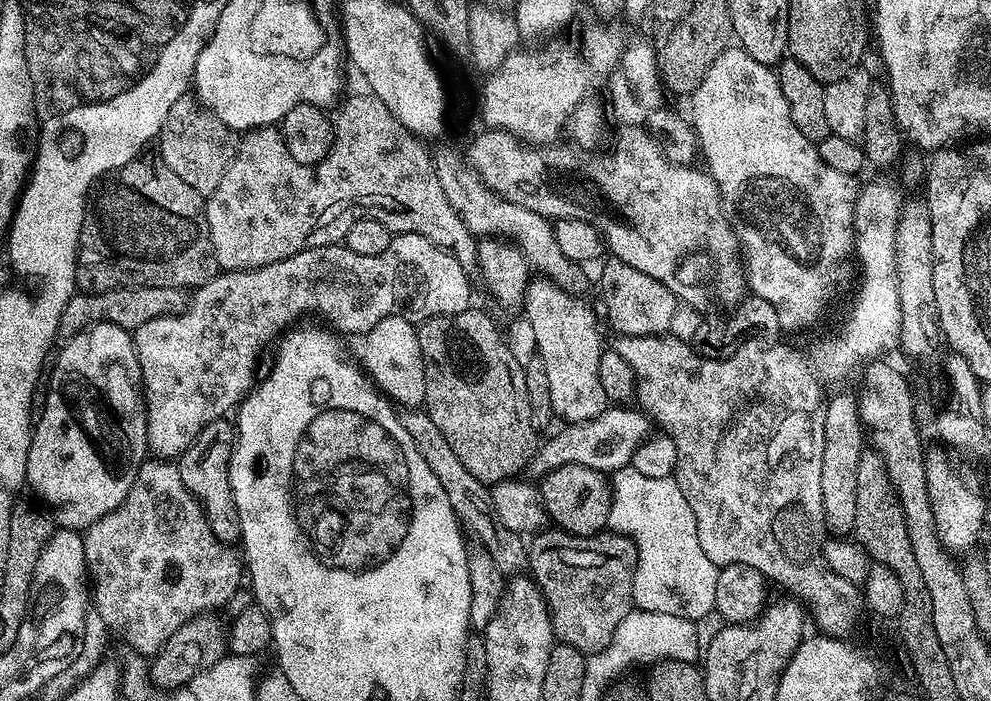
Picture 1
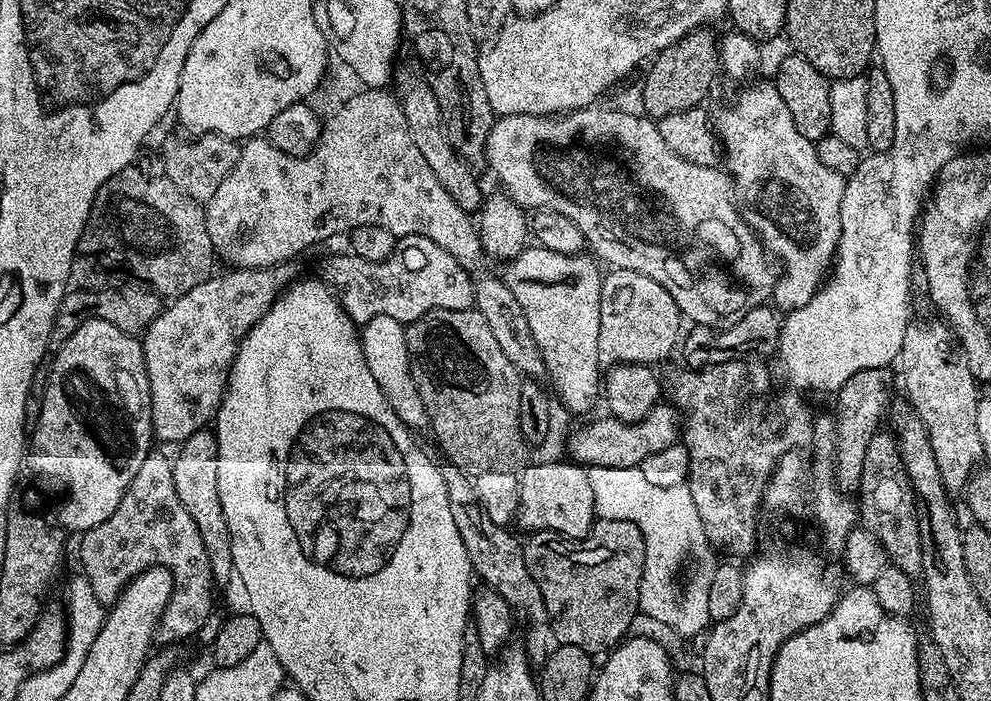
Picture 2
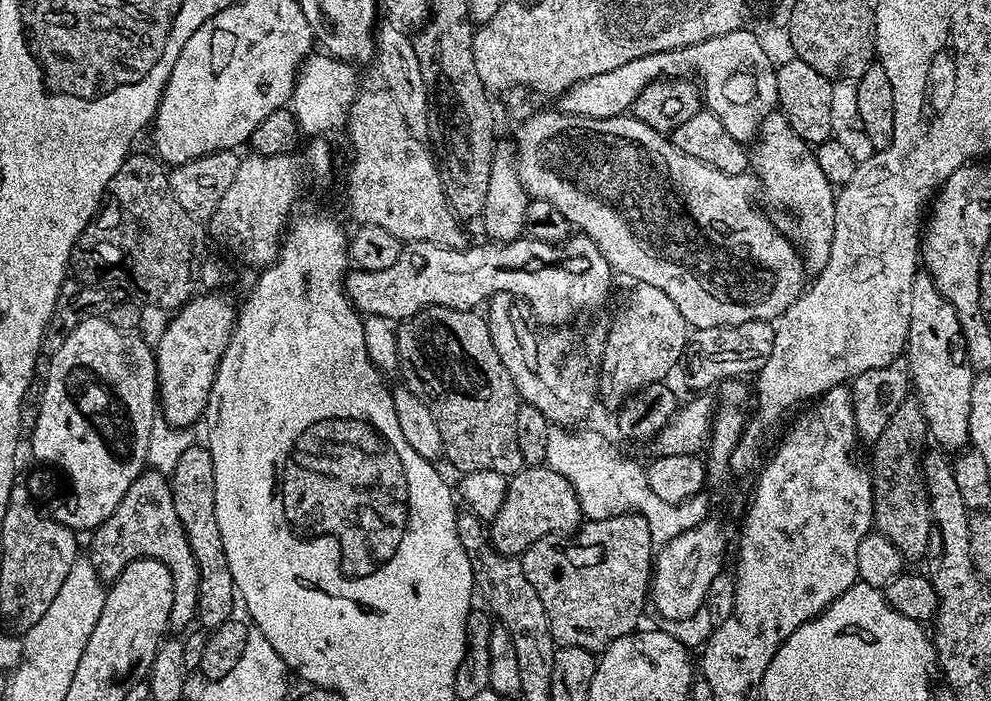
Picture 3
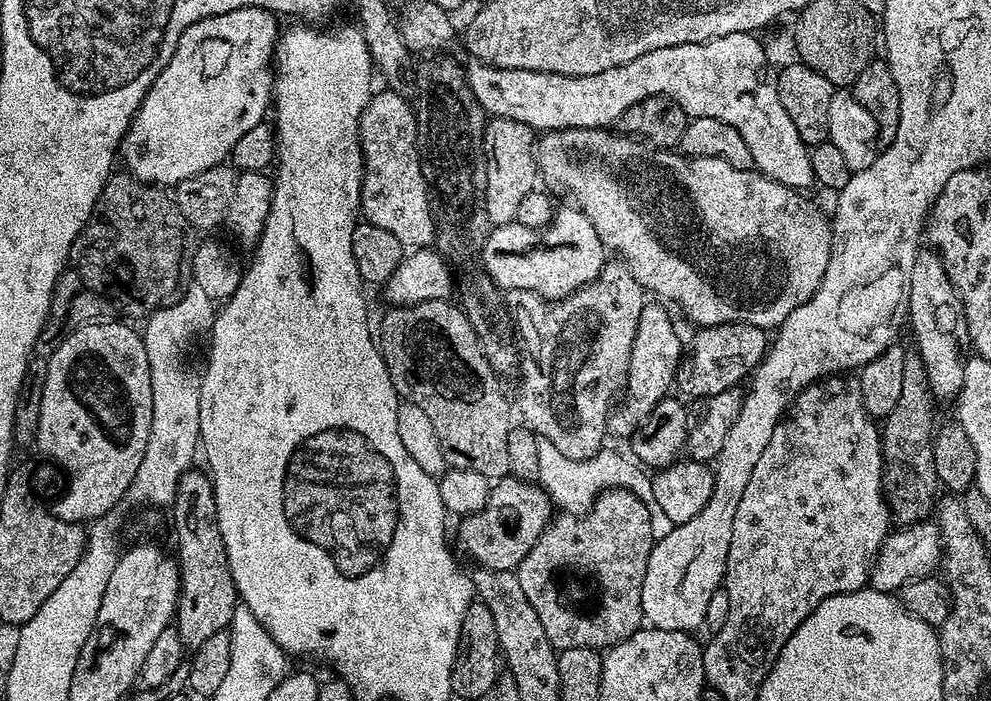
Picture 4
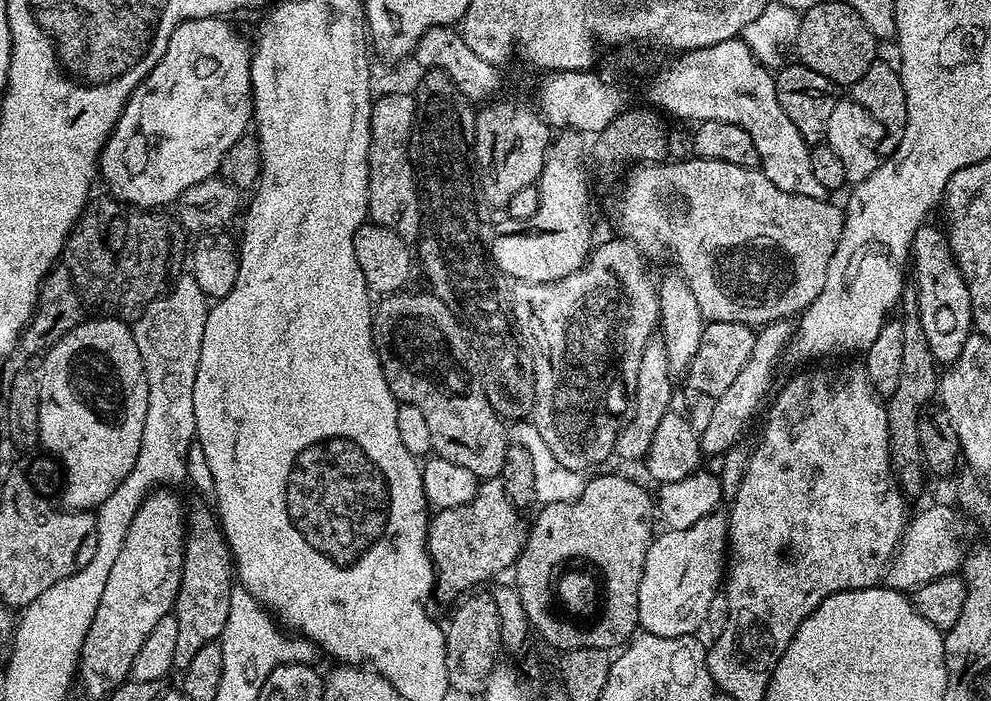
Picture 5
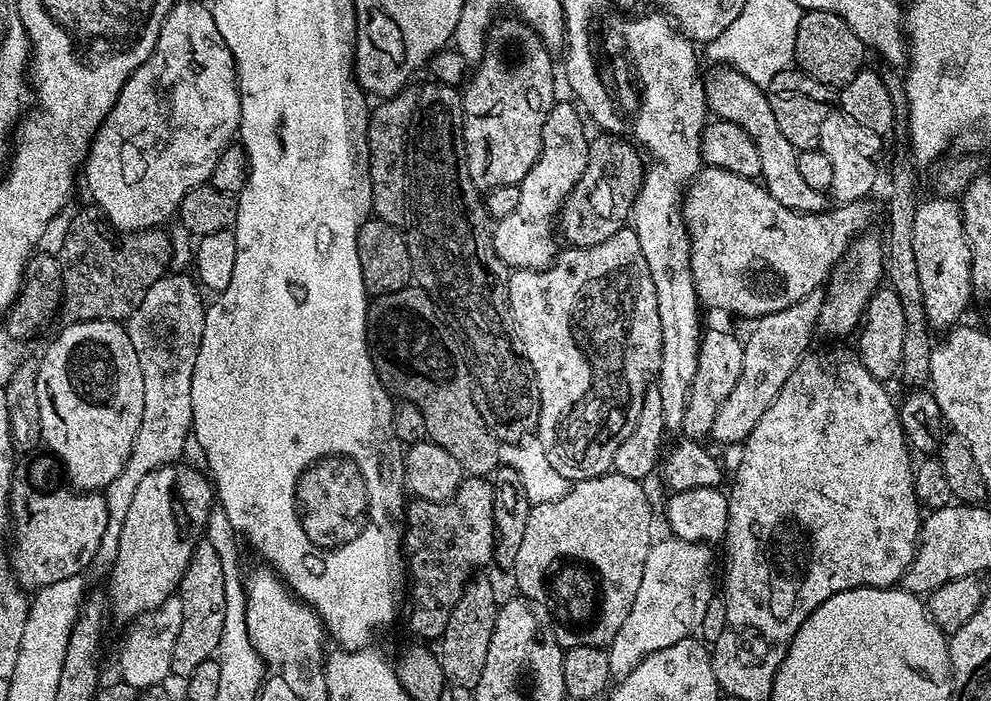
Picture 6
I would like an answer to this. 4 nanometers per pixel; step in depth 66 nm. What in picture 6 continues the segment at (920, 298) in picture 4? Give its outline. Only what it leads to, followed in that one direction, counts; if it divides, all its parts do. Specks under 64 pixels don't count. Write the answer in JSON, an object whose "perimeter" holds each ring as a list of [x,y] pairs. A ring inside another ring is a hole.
{"perimeter":[[[935,198],[917,207],[912,227],[914,262],[922,282],[928,326],[933,330],[951,329],[961,323],[960,315],[974,297],[972,287],[972,243],[964,229],[962,208],[955,199]],[[960,320],[960,321],[959,321]],[[952,324],[952,325],[951,325]]]}

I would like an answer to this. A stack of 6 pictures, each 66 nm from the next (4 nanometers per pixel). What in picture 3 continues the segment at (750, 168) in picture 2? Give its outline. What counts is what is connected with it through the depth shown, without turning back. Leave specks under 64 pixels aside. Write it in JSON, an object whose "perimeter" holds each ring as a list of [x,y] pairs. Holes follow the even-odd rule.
{"perimeter":[[[772,111],[760,123],[758,139],[750,148],[750,168],[762,189],[762,196],[764,192],[765,202],[768,203],[766,205],[768,219],[799,252],[805,269],[812,274],[821,272],[830,258],[830,242],[834,238],[836,192],[833,184],[826,178],[826,174],[822,174],[816,161],[815,151],[806,141],[798,138],[798,134],[794,134],[794,130],[790,130],[786,118],[779,111]]]}

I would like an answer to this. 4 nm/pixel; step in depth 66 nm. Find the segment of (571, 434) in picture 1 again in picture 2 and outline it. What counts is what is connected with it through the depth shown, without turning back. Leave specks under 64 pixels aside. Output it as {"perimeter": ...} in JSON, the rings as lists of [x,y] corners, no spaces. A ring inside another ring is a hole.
{"perimeter":[[[661,402],[652,410],[652,414],[639,424],[627,424],[621,420],[603,418],[588,424],[574,433],[567,455],[581,466],[592,467],[640,467],[640,463],[660,450],[666,450],[677,443],[682,436],[682,416],[671,403]]]}

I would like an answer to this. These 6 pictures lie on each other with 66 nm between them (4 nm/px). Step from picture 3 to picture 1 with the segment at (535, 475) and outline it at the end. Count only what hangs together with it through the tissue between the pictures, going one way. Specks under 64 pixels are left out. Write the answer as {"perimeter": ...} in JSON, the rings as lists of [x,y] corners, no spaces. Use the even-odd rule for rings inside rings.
{"perimeter":[[[567,464],[546,473],[539,481],[538,493],[547,519],[551,523],[553,520],[557,529],[572,536],[595,536],[609,527],[612,493],[603,472],[595,472],[586,466]]]}

